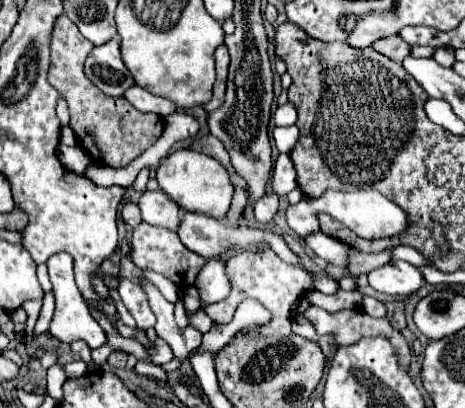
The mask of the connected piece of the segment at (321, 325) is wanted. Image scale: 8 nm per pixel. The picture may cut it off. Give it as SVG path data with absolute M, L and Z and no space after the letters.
M312 306L306 314L304 314L310 322L314 322L316 332L322 334L330 334L336 342L336 346L346 346L346 344L354 344L360 338L366 336L376 336L376 334L384 334L390 338L390 342L398 348L398 354L402 358L402 364L408 368L410 364L410 354L412 350L408 348L404 336L394 330L388 322L388 318L372 318L366 312L358 312L358 310L340 310L336 314L328 314L322 308Z

